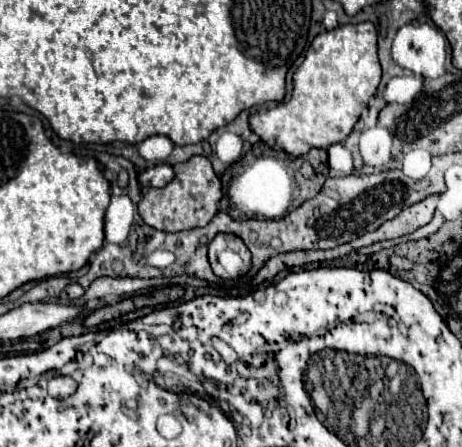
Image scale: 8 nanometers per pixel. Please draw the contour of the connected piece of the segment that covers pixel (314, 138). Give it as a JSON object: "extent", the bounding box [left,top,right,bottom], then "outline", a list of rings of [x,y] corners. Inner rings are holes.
{"extent":[251,22,379,156],"outline":[[[371,22],[325,30],[315,36],[303,64],[293,74],[291,100],[251,114],[251,130],[267,146],[273,150],[281,148],[289,156],[303,156],[311,148],[327,148],[335,142],[343,142],[357,124],[369,98],[375,94],[379,80],[377,30]]]}

